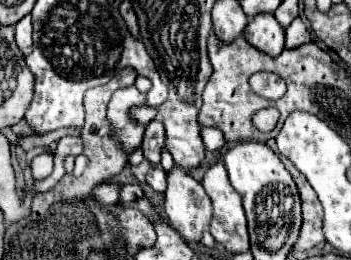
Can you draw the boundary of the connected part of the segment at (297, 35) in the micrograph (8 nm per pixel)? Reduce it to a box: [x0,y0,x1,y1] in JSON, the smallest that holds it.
[286,18,312,48]

